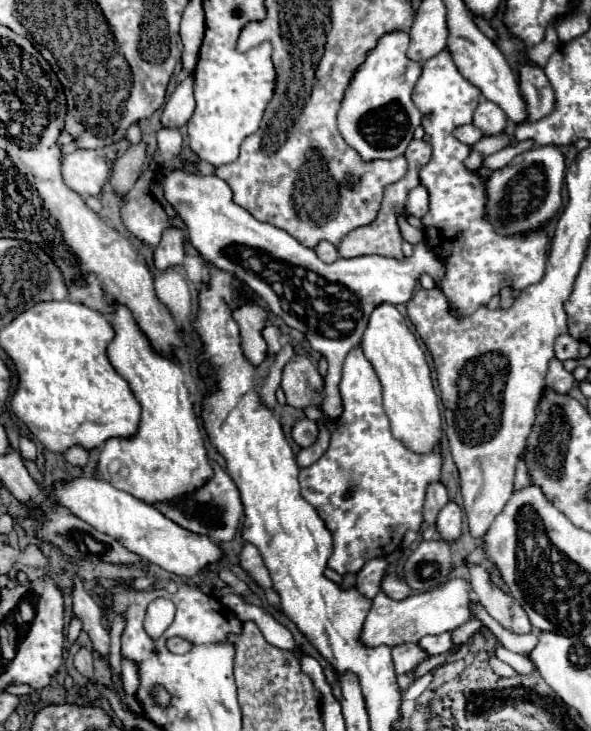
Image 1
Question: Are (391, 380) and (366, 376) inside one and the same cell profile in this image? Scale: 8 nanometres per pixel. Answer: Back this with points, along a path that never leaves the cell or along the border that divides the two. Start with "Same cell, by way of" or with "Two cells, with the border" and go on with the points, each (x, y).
Two cells, with the border (361, 346), (366, 359), (370, 360), (374, 371), (376, 371), (380, 378), (383, 391), (383, 406), (389, 419), (392, 435), (410, 451), (420, 455)

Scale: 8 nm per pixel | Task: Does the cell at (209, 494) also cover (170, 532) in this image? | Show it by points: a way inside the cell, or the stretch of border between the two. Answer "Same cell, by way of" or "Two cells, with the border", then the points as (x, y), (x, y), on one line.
Two cells, with the border (156, 506), (156, 509), (167, 515), (174, 523), (178, 523), (180, 527), (184, 527), (184, 529), (195, 534), (208, 535), (212, 541), (221, 544)

